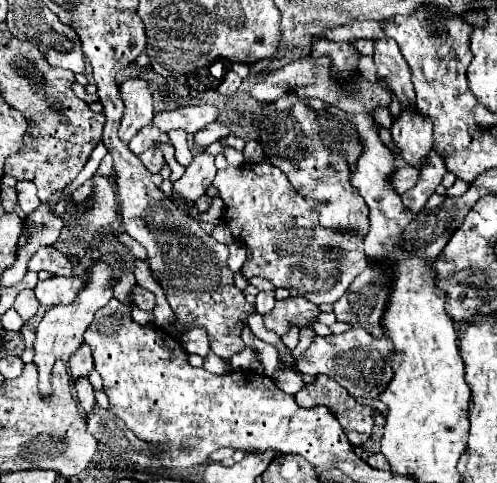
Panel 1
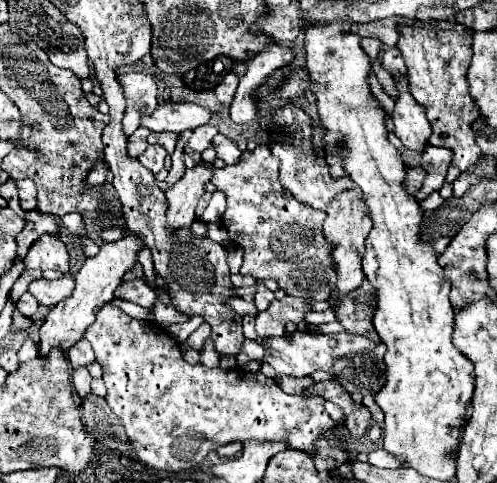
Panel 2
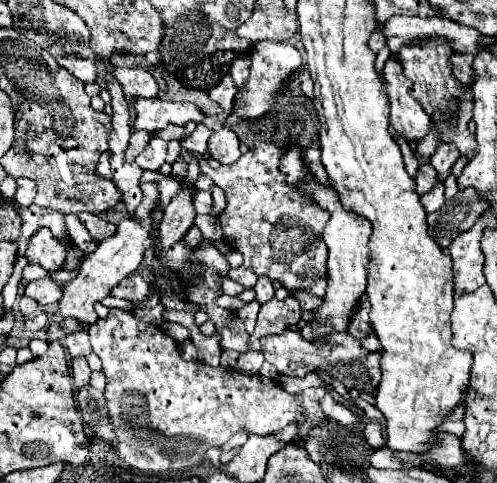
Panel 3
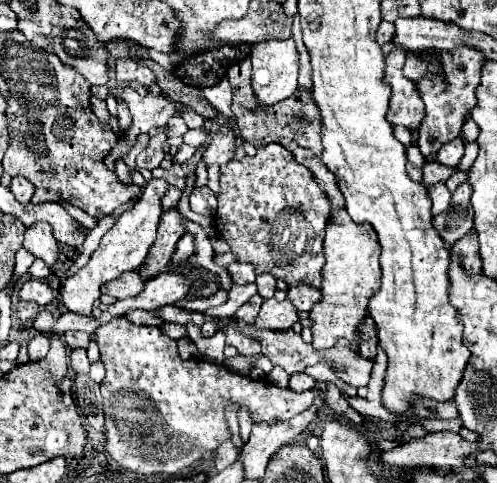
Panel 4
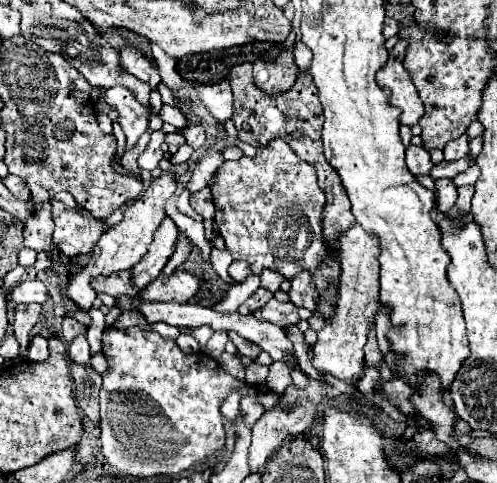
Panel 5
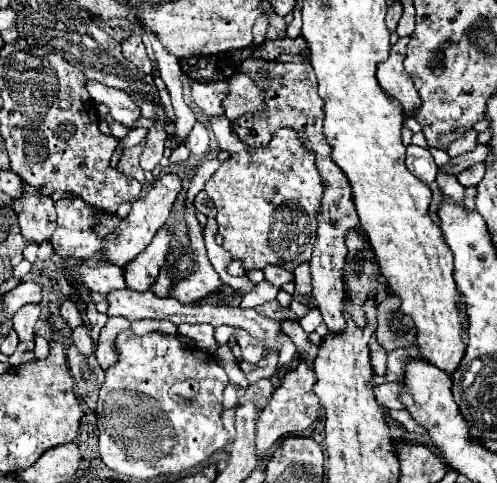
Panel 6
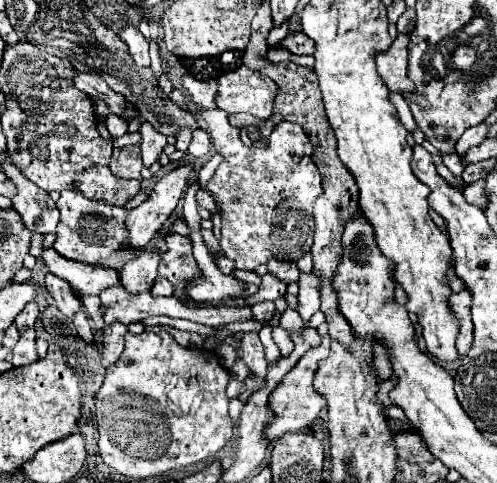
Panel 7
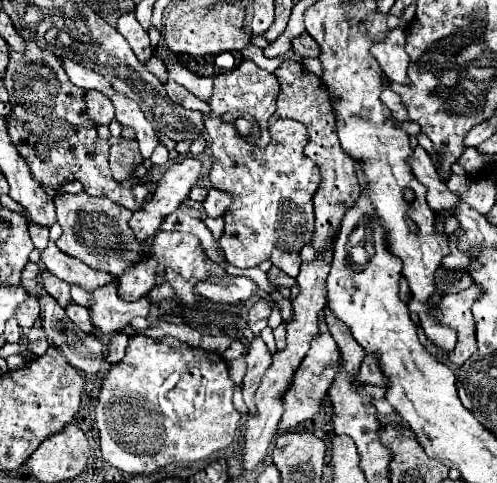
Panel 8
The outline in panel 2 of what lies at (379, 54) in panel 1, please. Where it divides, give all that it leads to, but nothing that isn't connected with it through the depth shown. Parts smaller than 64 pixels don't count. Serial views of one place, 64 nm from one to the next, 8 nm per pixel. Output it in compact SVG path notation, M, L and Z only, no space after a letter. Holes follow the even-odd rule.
M382 46L380 50L380 60L382 60L382 66L392 74L392 72L404 72L406 76L406 68L404 68L404 60L402 60L402 54L398 48L388 48L388 46Z

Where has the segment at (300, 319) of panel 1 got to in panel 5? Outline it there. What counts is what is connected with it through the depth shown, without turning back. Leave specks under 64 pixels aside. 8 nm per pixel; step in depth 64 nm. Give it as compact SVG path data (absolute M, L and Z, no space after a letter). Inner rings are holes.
M272 298L270 302L266 302L262 308L258 308L254 312L254 316L258 320L268 320L274 322L278 326L288 326L288 324L298 324L300 316L296 314L296 306L294 304L282 304L276 298Z

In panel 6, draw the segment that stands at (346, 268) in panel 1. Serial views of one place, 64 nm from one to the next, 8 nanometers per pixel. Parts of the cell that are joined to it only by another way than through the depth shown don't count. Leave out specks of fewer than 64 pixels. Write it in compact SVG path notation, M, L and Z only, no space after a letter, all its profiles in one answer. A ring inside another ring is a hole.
M210 116L210 130L216 136L218 146L230 152L230 158L222 162L222 166L210 176L204 190L208 198L214 202L218 214L218 232L224 242L222 248L232 254L234 260L244 264L244 270L264 268L266 264L278 264L282 268L294 270L298 264L310 260L312 246L316 240L316 212L320 210L322 198L322 182L314 164L312 152L304 146L298 132L294 128L280 128L274 132L272 140L264 148L252 148L244 144L232 130L230 120L222 116Z

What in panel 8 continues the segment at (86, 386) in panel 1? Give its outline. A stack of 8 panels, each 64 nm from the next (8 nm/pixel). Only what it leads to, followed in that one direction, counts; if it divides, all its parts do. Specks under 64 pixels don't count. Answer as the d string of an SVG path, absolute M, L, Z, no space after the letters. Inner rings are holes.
M70 302L68 308L66 308L66 316L68 316L78 328L82 328L84 332L92 332L92 330L94 330L86 306L80 306L80 304L76 304L76 302Z

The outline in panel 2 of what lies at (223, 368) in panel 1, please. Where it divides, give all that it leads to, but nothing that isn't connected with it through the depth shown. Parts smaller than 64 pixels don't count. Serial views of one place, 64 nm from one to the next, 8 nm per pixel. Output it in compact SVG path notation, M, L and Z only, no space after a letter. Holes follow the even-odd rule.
M208 338L200 350L200 364L208 366L208 368L216 368L218 366L218 360L220 360L220 354L216 352L214 348L214 340Z

